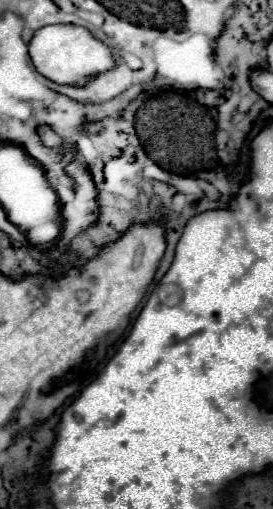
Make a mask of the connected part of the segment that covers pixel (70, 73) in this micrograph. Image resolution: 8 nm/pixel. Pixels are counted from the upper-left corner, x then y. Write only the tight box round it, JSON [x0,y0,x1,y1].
[29,24,113,84]

